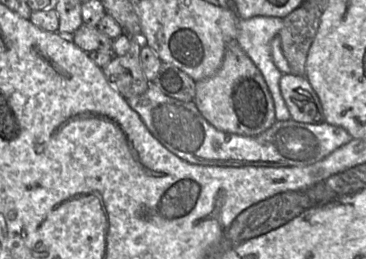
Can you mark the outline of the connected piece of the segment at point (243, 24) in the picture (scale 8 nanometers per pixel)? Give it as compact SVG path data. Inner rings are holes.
M254 16L238 20L238 43L261 72L271 94L277 121L291 119L280 91L282 73L271 57L271 41L283 27L283 18Z

